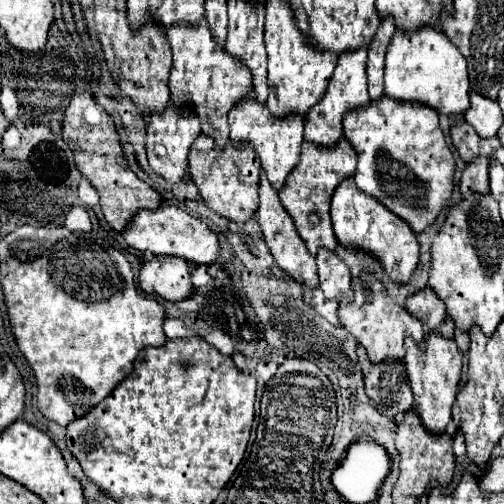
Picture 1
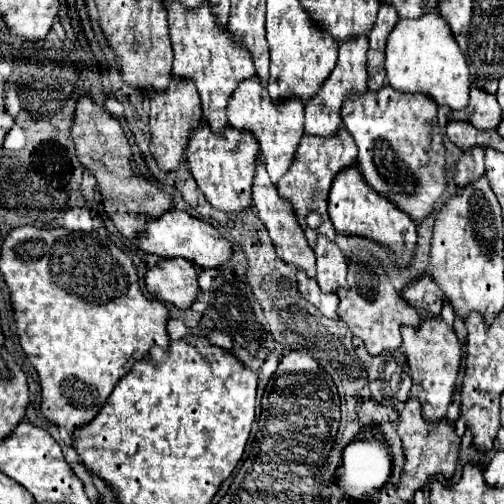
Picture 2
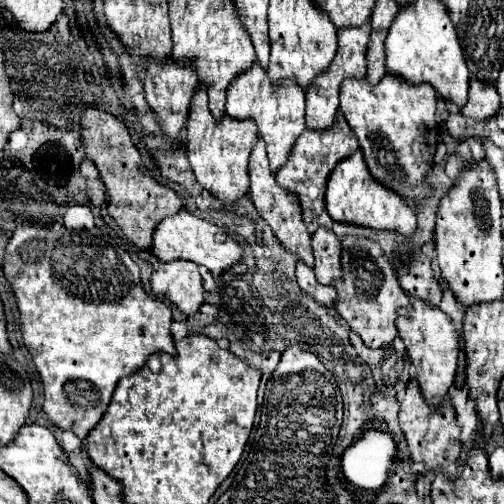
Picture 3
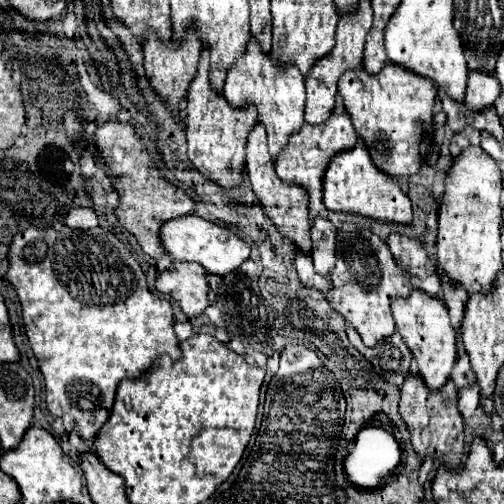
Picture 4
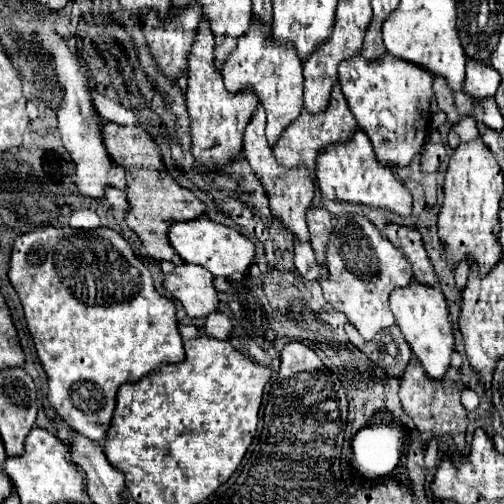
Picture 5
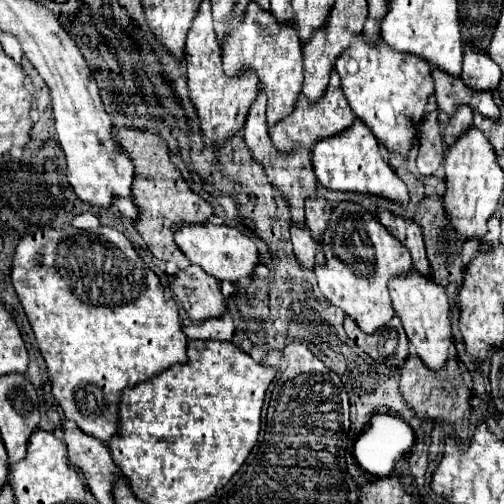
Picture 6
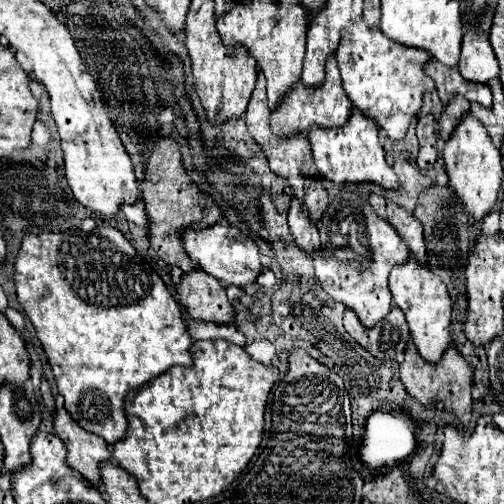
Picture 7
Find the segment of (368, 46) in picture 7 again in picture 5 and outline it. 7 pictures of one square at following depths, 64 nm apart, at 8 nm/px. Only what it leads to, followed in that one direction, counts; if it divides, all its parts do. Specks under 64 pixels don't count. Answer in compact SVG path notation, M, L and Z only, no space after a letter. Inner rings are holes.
M362 52L354 58L340 62L338 80L342 86L342 94L358 120L358 128L362 128L372 140L374 152L378 160L386 166L406 166L412 162L414 154L424 146L424 138L430 130L430 100L432 80L428 72L420 72L416 64L404 64L404 60L396 60L394 56L384 56L376 60L368 60Z

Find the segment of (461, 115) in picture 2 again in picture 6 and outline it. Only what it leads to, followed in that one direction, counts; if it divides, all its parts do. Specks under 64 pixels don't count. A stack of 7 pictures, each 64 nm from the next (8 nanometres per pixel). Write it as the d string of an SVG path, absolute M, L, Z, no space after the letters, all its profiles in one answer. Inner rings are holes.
M464 44L462 80L476 90L492 90L500 82L500 68L492 62L486 50L476 48L474 44Z

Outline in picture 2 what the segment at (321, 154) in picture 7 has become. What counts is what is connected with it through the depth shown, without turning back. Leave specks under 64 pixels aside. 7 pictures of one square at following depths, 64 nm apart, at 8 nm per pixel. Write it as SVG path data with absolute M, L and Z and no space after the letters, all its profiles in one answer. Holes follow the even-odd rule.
M352 164L352 168L340 172L340 176L336 176L336 180L332 182L332 192L328 196L328 212L336 232L368 236L372 240L382 242L396 254L396 262L400 266L408 264L408 260L412 258L416 246L416 222L408 220L408 216L404 216L404 212L400 212L396 204L388 204L384 196L372 192L372 188L368 188L368 184L364 184L364 180L360 178L358 164Z

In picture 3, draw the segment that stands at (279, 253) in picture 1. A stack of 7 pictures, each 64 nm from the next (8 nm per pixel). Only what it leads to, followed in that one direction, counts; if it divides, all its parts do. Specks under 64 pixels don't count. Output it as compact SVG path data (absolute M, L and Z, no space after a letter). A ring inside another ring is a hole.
M258 136L258 142L256 142L256 148L252 150L252 160L250 160L248 172L250 172L250 194L252 194L254 206L260 212L260 216L270 224L272 232L276 234L276 238L288 250L292 250L308 266L314 266L310 234L308 234L308 228L306 228L304 218L302 218L302 212L300 212L300 200L296 200L296 196L292 196L292 192L280 192L280 186L276 184L274 174L268 168L268 156L264 152L264 140L260 140L260 136Z

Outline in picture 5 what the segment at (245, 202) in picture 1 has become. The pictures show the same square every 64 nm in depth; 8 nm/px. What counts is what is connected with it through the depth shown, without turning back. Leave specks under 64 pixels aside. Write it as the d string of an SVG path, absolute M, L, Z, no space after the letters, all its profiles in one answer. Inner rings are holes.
M200 20L200 28L196 30L196 40L192 44L192 56L188 58L188 88L186 88L186 104L192 116L192 154L194 158L206 166L208 170L226 170L230 160L242 148L244 128L252 118L252 112L258 104L252 92L240 92L240 96L232 96L224 88L222 74L216 72L214 66L214 40L212 30L208 28L208 20Z

